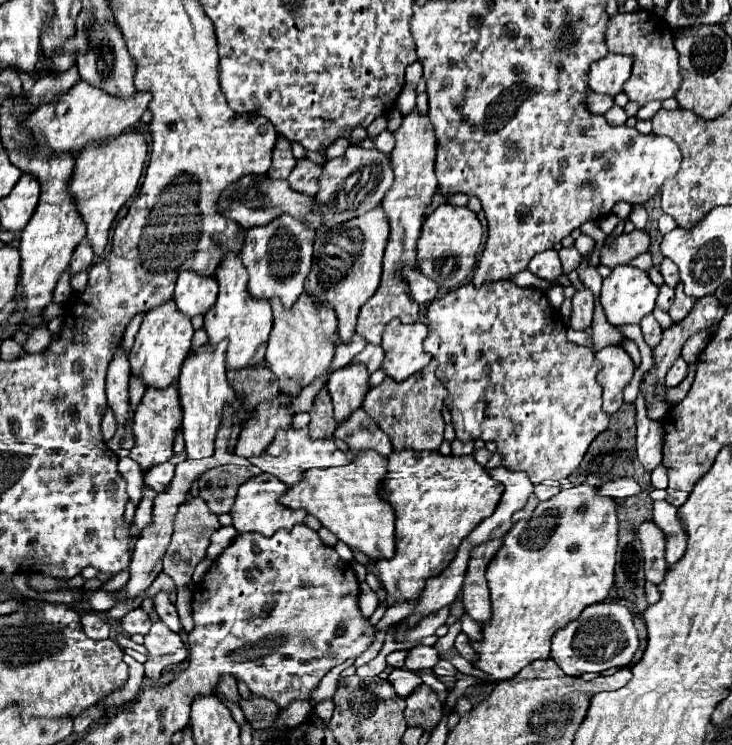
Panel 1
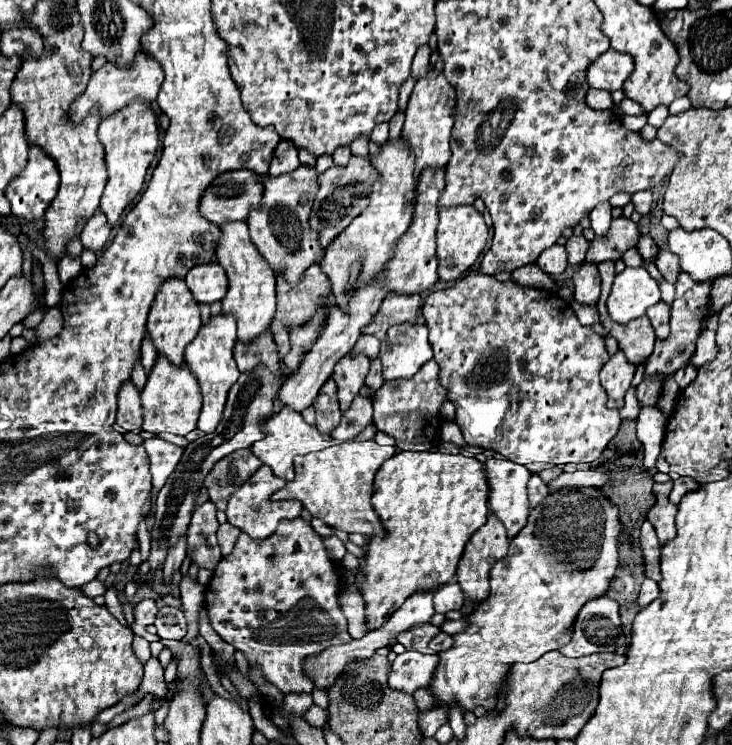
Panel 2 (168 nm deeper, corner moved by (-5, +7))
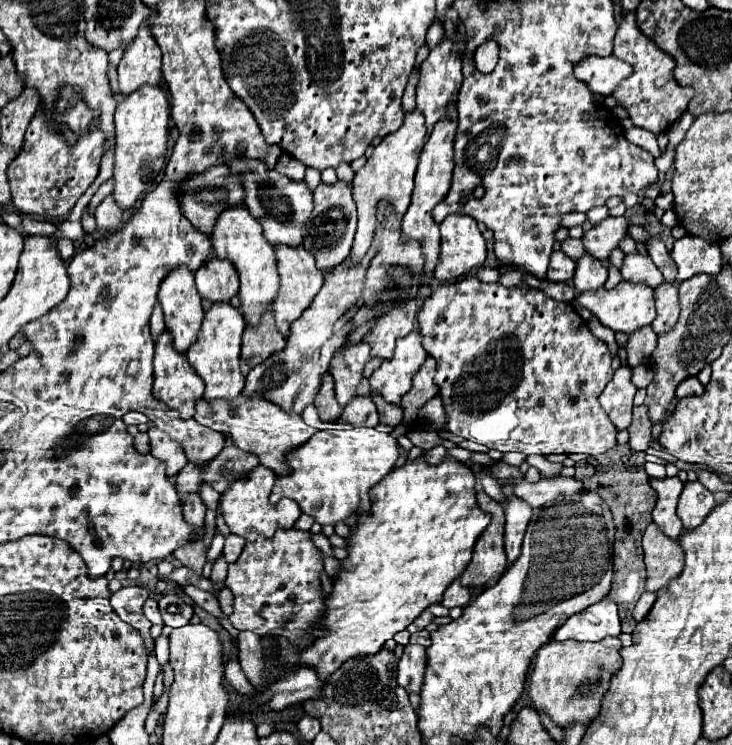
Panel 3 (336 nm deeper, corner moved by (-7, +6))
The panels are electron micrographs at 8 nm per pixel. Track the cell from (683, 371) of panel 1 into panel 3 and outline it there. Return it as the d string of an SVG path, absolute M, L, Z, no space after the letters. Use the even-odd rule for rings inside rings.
M691 377L687 381L683 381L683 385L679 385L677 389L677 399L683 399L683 397L691 397L691 395L701 395L705 391L705 387L699 383L697 377Z

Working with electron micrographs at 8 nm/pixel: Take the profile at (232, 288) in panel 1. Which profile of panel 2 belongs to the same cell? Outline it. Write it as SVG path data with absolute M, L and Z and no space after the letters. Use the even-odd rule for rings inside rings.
M227 222L221 226L221 232L223 238L217 244L217 262L225 268L229 278L229 290L221 300L221 314L235 316L237 340L249 344L261 332L269 330L275 318L275 274L249 240L247 222Z

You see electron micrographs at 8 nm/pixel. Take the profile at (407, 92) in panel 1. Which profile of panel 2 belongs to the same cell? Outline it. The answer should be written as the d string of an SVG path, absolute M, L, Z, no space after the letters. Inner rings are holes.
M425 44L425 48L417 50L417 56L413 58L413 70L411 70L411 76L413 76L415 82L427 76L427 72L429 72L429 56L431 56L431 50L429 50L427 44Z

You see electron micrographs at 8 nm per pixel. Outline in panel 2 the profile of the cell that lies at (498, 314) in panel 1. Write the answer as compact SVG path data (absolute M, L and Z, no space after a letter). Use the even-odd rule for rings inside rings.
M469 272L467 276L463 276L455 286L445 288L445 290L433 290L425 302L423 302L423 316L429 328L429 342L431 348L435 352L435 362L439 364L439 382L449 390L449 400L457 404L457 398L461 396L471 396L471 398L481 398L485 402L489 402L489 406L457 406L457 416L455 422L459 424L465 442L469 446L481 446L481 448L489 448L499 452L501 456L505 456L507 460L515 462L515 464L531 464L531 462L547 462L553 466L565 466L565 464L591 464L595 462L601 452L605 450L605 446L609 444L609 440L617 434L619 424L621 424L621 416L619 410L609 410L605 406L605 388L601 388L599 384L599 370L603 368L603 364L609 360L609 354L605 350L603 338L599 334L593 332L593 328L579 324L577 316L573 314L569 302L565 302L557 292L553 290L541 290L541 288L529 288L529 286L521 286L513 280L507 282L499 282L489 274L483 272Z

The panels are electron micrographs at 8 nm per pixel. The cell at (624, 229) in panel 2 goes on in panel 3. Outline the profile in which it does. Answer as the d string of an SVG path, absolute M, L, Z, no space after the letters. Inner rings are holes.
M607 217L593 229L585 231L581 241L585 245L585 251L591 257L595 257L599 261L607 261L609 253L619 245L619 241L625 235L627 235L627 219L625 217Z

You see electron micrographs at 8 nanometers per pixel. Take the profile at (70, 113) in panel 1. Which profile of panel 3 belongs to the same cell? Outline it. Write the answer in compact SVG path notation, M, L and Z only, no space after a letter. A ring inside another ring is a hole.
M143 21L135 41L125 49L125 55L117 71L123 95L133 93L145 83L149 85L161 83L161 49L153 39L147 21Z

